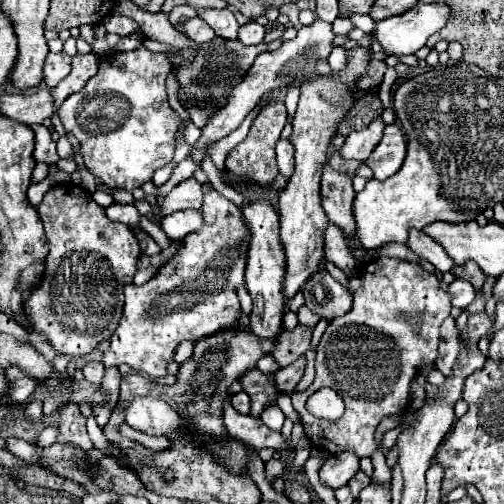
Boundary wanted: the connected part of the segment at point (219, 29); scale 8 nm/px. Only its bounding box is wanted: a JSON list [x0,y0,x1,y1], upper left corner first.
[198,10,240,40]

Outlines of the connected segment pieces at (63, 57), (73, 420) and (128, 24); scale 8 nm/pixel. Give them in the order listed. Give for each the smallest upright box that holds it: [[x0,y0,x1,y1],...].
[[44,52,72,88],[60,404,94,450],[106,14,138,36]]

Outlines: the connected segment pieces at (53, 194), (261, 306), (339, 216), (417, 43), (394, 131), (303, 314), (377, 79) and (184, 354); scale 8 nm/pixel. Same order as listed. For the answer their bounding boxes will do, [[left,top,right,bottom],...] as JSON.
[[24,182,142,358],[242,198,286,338],[322,164,356,234],[372,2,450,54],[364,124,406,180],[298,306,320,328],[358,60,386,90],[174,340,192,364]]

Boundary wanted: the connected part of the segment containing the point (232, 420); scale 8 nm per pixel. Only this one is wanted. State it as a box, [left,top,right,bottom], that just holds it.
[224,402,288,452]

